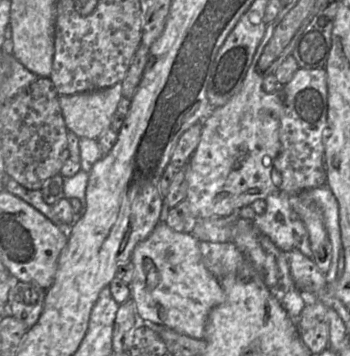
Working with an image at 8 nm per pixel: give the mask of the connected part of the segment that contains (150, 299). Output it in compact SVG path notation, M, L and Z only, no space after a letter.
M159 222L150 235L135 246L130 261L134 265L134 276L129 284L130 298L135 302L139 324L150 322L194 339L203 339L211 309L222 304L226 296L220 282L203 263L199 241L189 233L176 232L165 222Z

